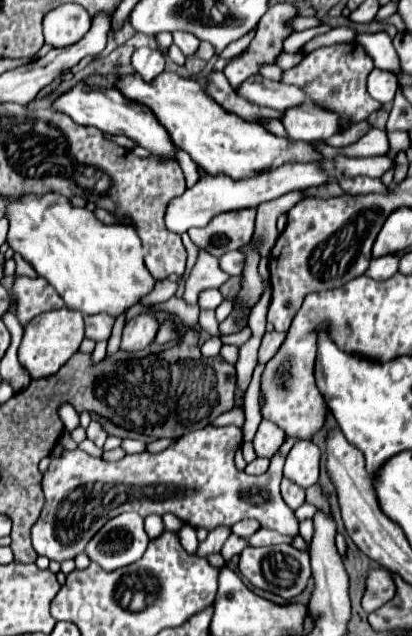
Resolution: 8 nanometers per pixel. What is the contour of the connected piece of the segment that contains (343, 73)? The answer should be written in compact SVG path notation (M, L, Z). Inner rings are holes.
M353 42L335 44L335 46L317 48L311 54L307 54L297 66L283 70L281 84L293 84L301 88L315 106L339 114L339 122L341 122L339 132L345 132L355 122L365 120L371 112L381 108L381 104L373 100L367 92L367 76L371 70L373 70L373 60L369 58L363 46Z

